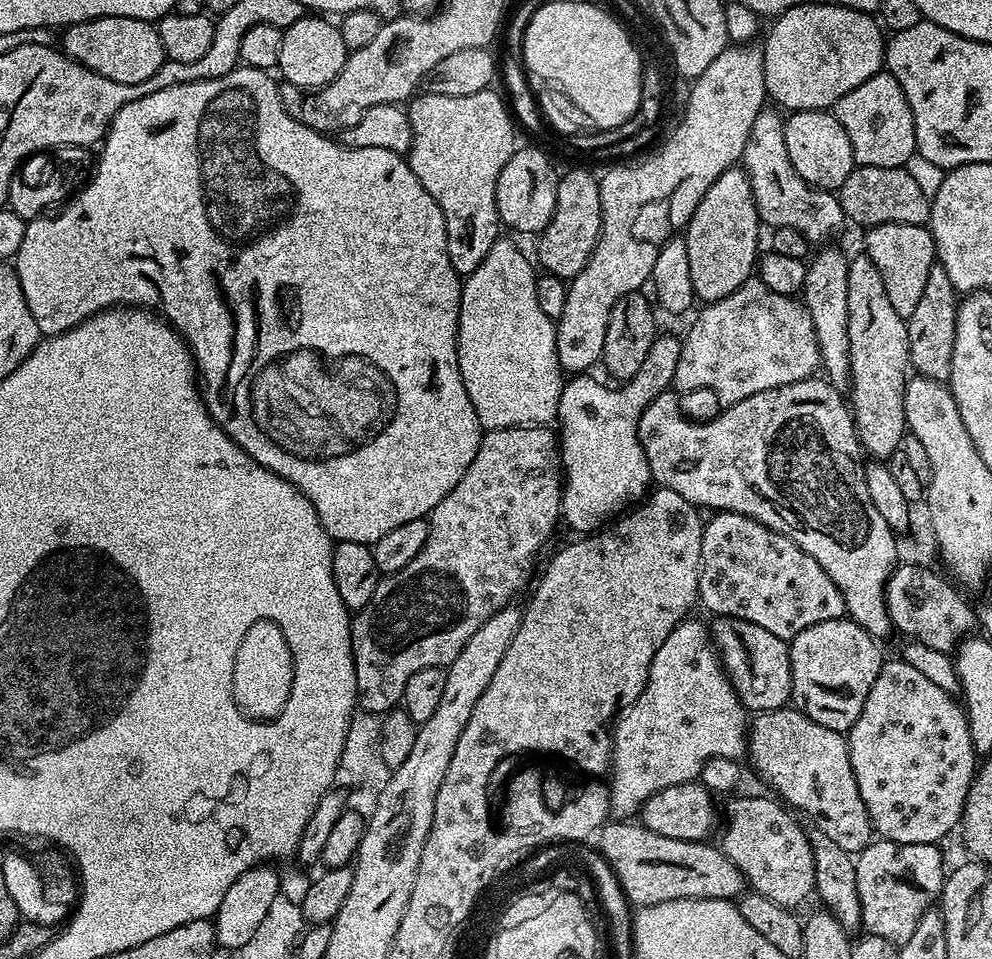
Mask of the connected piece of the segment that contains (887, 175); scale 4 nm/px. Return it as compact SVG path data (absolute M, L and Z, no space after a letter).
M861 164L852 169L850 178L838 189L840 205L845 221L861 224L864 230L879 224L922 224L932 219L932 202L905 168L890 166L866 166Z

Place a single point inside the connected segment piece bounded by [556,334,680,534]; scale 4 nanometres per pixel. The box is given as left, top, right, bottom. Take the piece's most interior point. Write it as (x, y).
(604, 470)

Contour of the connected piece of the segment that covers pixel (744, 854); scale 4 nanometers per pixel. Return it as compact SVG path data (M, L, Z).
M740 796L737 800L730 801L728 809L725 812L723 809L722 812L724 837L718 840L718 844L726 854L726 858L730 858L734 866L738 866L751 891L770 898L770 902L778 902L778 906L796 910L808 895L810 897L813 895L816 887L814 854L808 841L808 832L800 829L801 821L779 799L768 796Z

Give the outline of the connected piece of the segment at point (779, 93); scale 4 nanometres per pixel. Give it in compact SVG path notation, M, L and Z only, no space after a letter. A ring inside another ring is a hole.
M802 2L790 10L781 12L771 24L772 29L769 30L768 37L762 40L766 90L771 103L781 104L776 106L781 109L788 108L789 113L831 109L838 102L838 98L842 98L842 94L850 94L854 86L862 86L866 78L885 67L886 36L875 15L847 8L839 2Z

